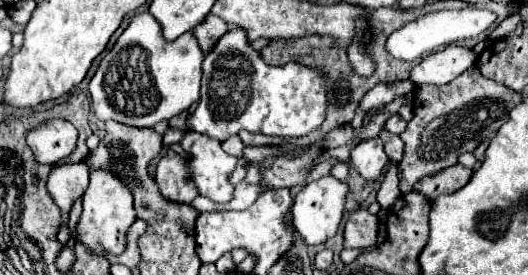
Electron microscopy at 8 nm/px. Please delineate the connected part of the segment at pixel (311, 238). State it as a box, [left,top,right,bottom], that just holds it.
[292,176,348,244]

